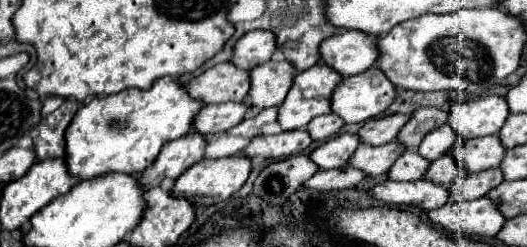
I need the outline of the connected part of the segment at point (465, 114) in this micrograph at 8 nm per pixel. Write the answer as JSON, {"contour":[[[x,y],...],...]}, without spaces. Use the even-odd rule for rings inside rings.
{"contour":[[[484,96],[454,104],[450,110],[450,126],[462,140],[498,134],[506,122],[510,108],[502,96]]]}

